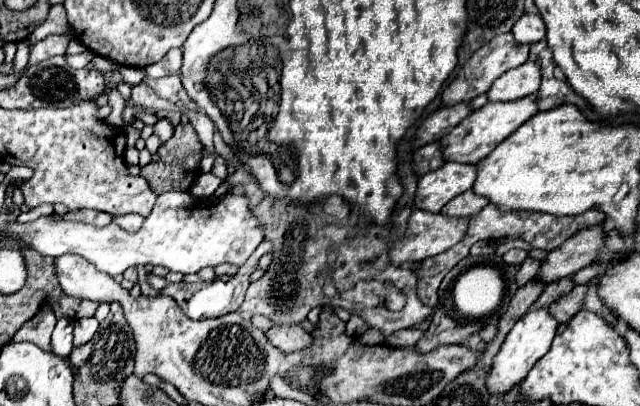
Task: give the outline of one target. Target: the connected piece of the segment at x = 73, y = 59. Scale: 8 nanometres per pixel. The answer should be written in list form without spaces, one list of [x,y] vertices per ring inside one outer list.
[[[87,49],[80,54],[65,55],[65,58],[71,68],[81,69],[94,58],[94,53]]]

